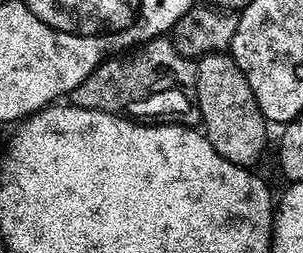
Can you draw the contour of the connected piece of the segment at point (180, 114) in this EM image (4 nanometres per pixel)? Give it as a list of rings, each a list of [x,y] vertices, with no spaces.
[[[152,38],[123,54],[116,54],[102,61],[85,80],[74,86],[70,94],[70,102],[86,110],[115,112],[129,118],[155,118],[160,122],[185,126],[196,126],[201,123],[196,89],[196,64],[187,60],[182,54],[178,54],[178,50],[174,50],[172,41],[168,38]]]

